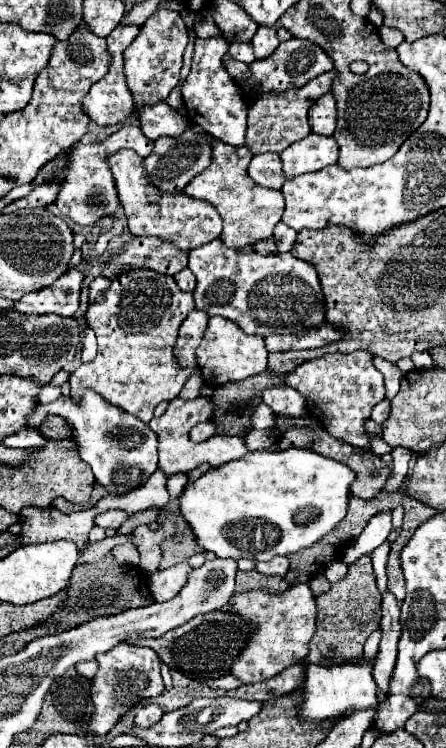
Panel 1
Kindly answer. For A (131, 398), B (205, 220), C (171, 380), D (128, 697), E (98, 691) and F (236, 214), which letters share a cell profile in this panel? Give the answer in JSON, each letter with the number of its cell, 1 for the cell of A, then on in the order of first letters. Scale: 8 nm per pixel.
{"A":1,"B":2,"C":1,"D":3,"E":3,"F":4}

